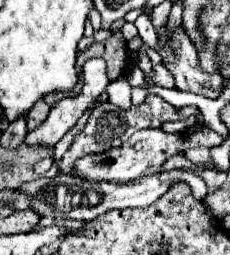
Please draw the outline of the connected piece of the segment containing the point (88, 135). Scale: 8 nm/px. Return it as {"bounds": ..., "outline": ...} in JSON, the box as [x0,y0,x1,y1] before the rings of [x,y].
{"bounds":[59,95,199,173],"outline":[[[147,95],[147,99],[139,105],[139,107],[131,107],[131,109],[119,109],[117,105],[105,101],[105,103],[99,103],[91,117],[89,117],[89,123],[87,127],[75,137],[73,145],[65,151],[63,159],[61,159],[61,165],[59,165],[59,173],[71,173],[73,169],[73,163],[87,155],[87,153],[101,153],[101,151],[107,151],[111,147],[119,147],[123,141],[127,141],[135,131],[141,131],[141,129],[147,129],[147,127],[153,127],[153,129],[161,129],[163,123],[167,121],[179,121],[179,119],[187,119],[189,115],[195,115],[199,109],[197,107],[181,107],[181,109],[175,109],[173,105],[169,105],[165,99],[157,97],[157,95]]]}

